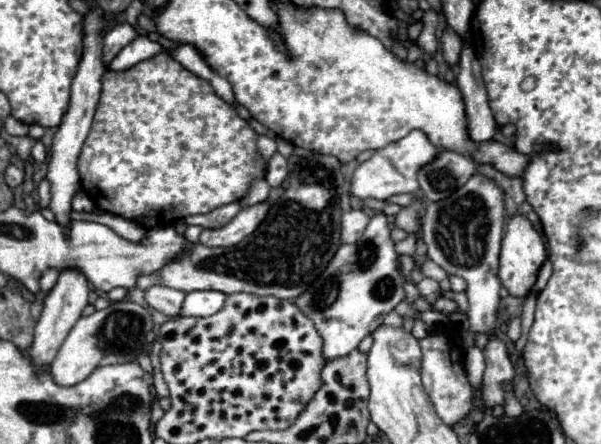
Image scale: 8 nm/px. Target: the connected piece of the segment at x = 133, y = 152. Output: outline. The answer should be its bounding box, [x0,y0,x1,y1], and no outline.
[79,52,267,230]

